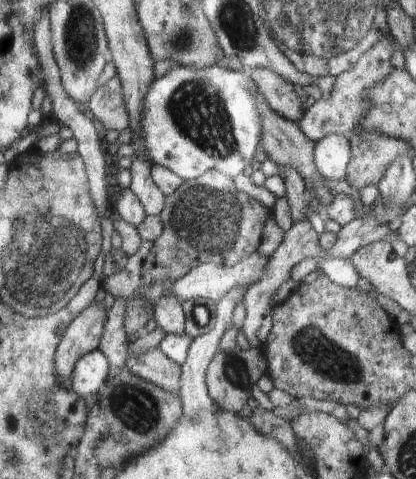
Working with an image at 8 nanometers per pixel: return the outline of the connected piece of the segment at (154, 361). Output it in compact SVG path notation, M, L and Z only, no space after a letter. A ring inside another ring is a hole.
M158 346L142 355L132 355L127 367L164 391L180 391L181 366L166 357Z

